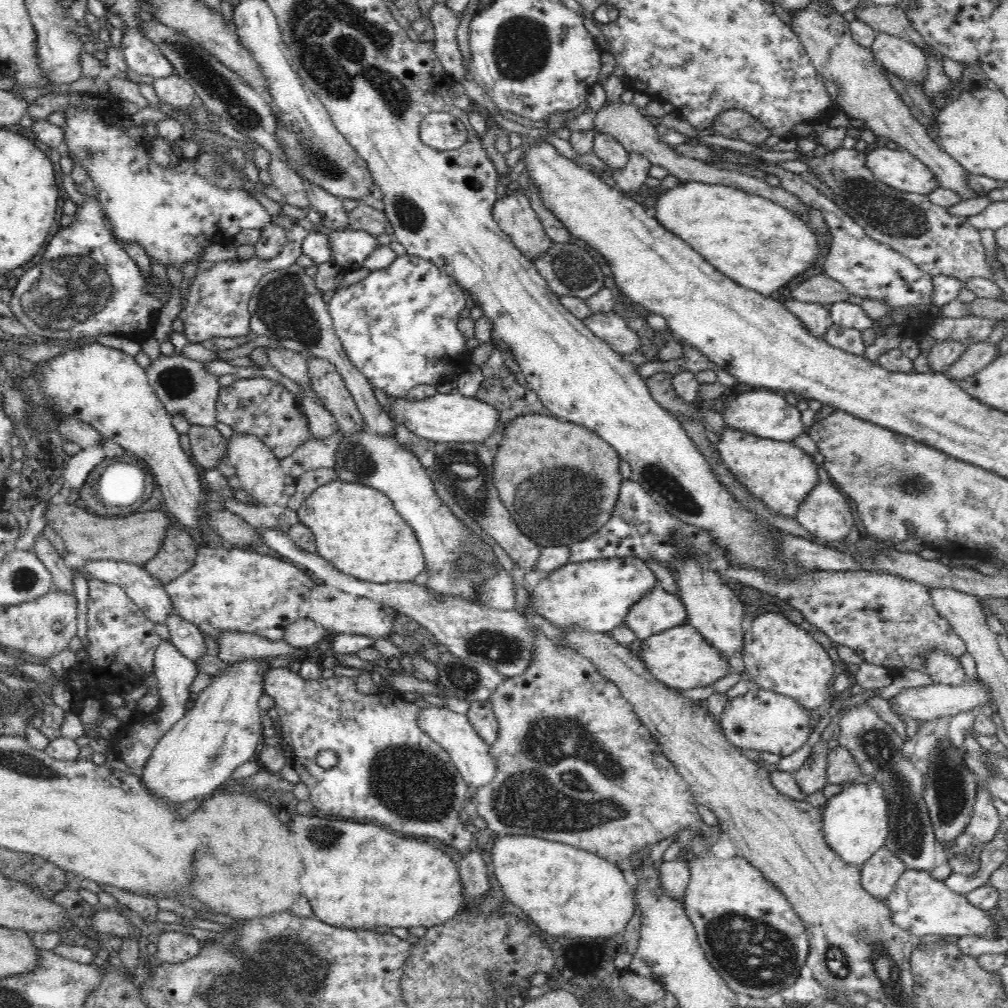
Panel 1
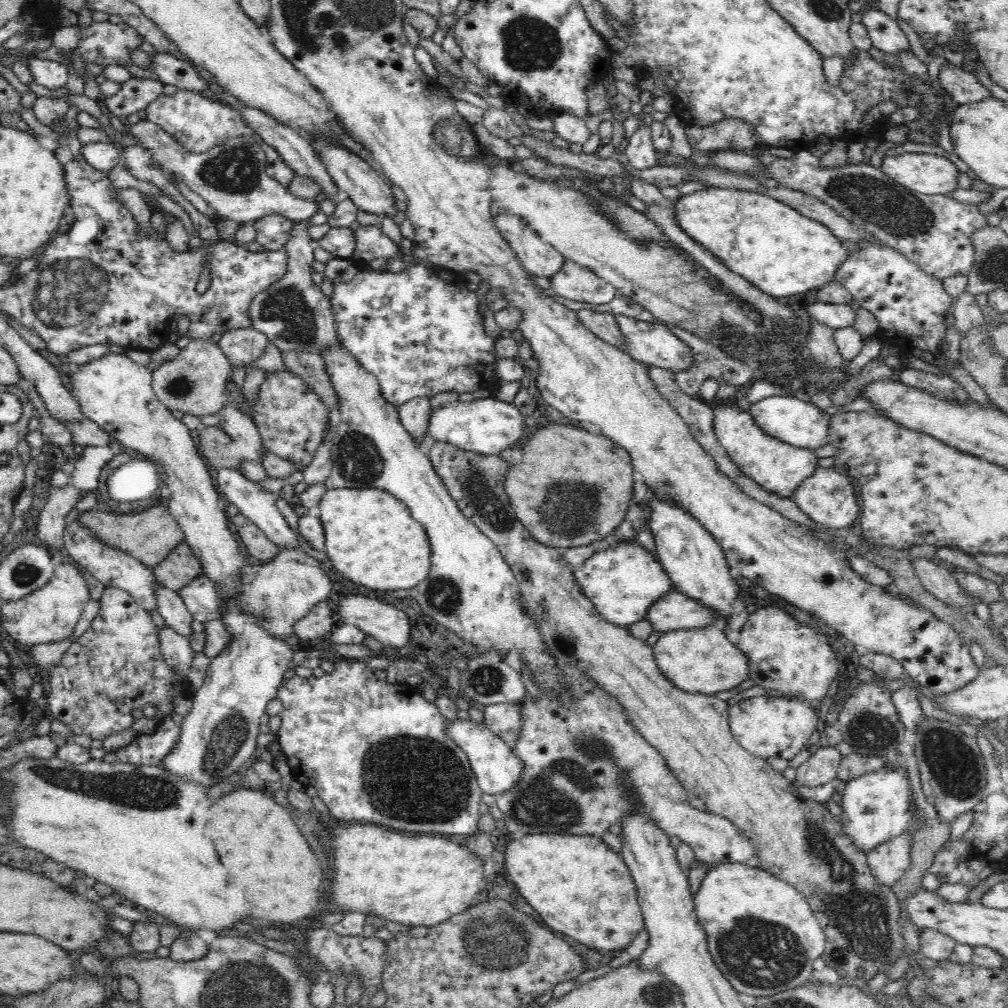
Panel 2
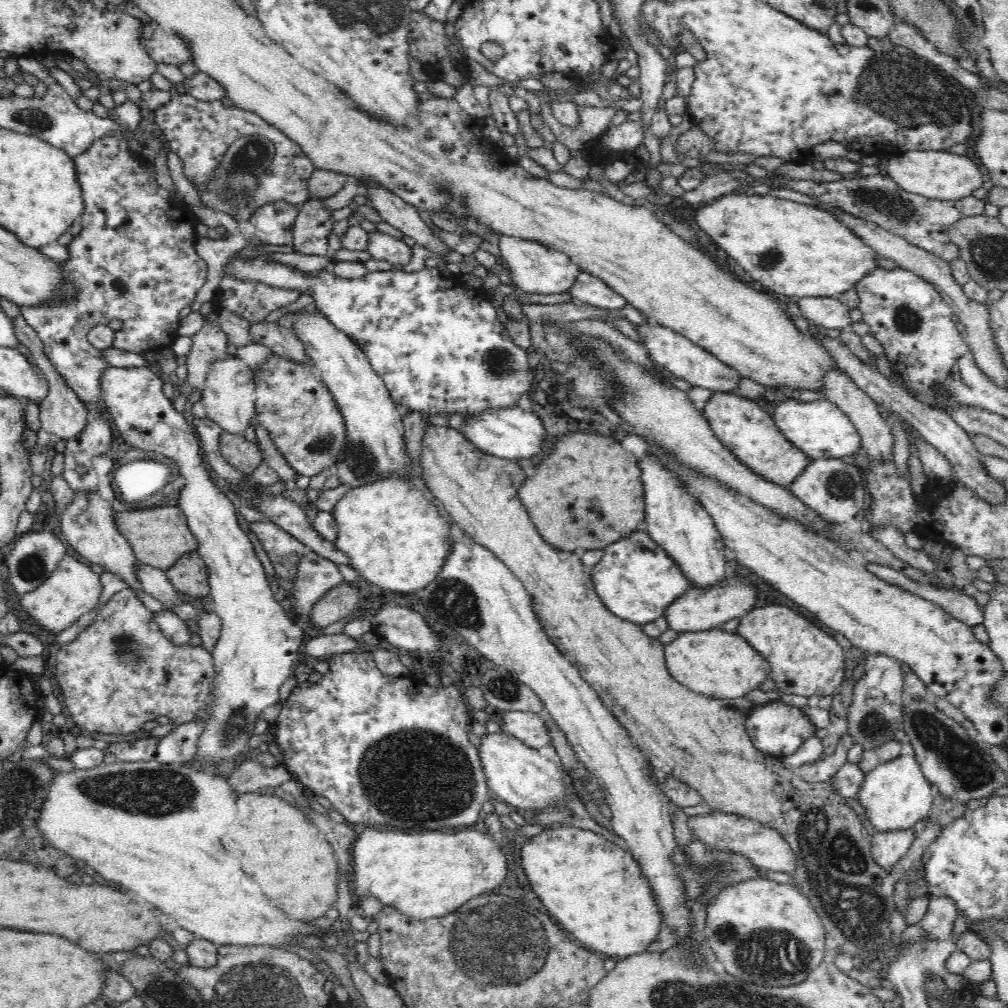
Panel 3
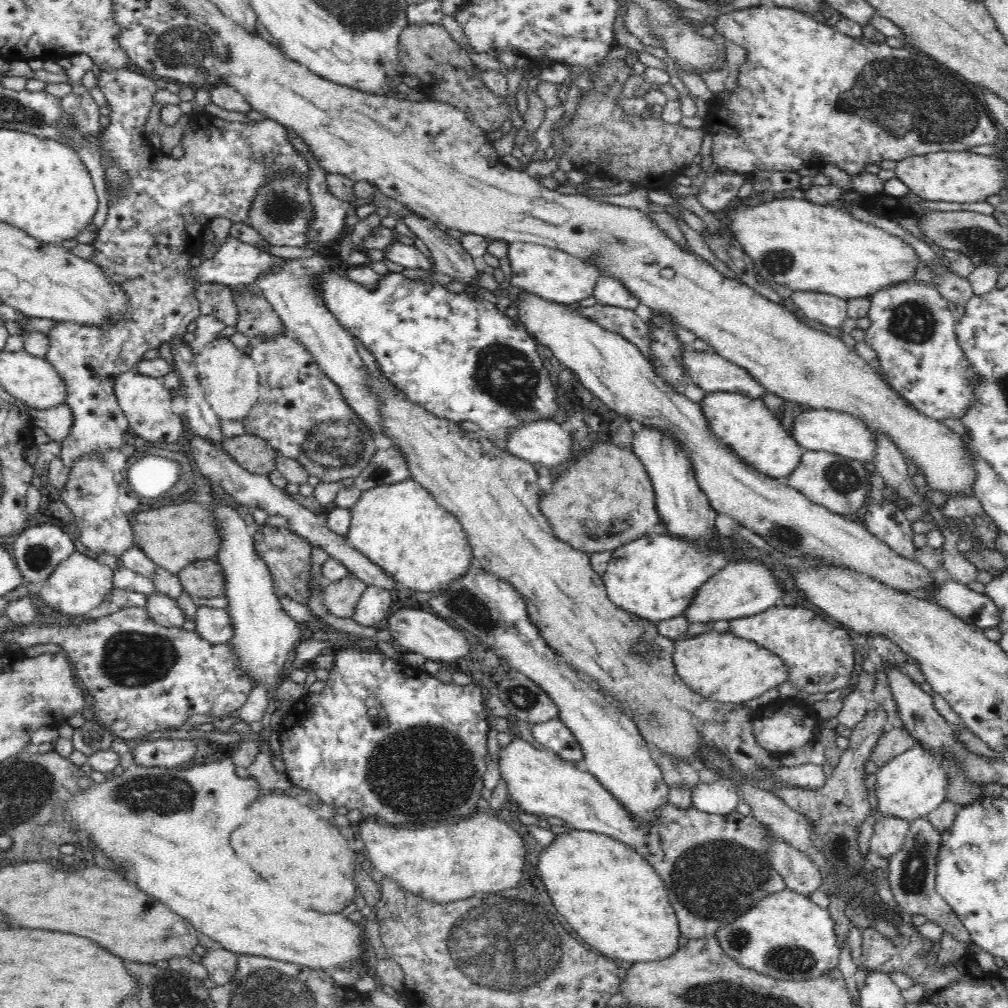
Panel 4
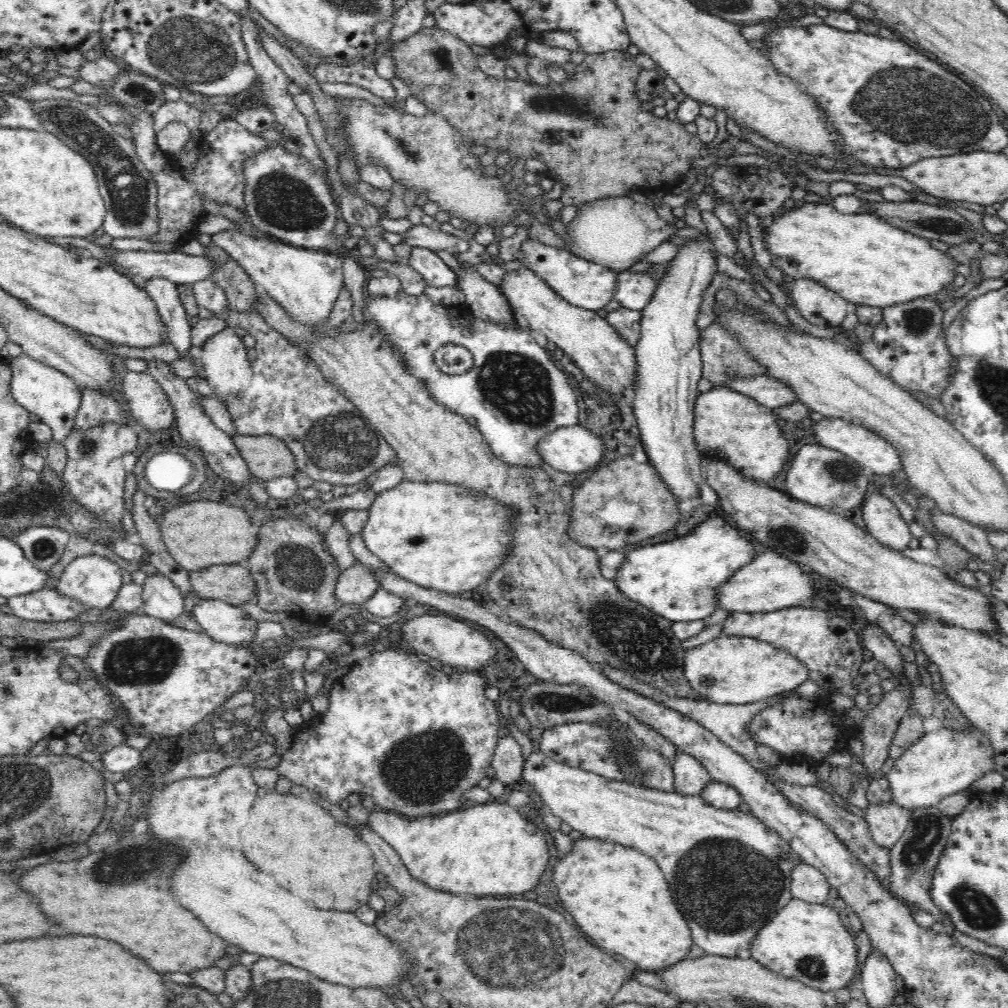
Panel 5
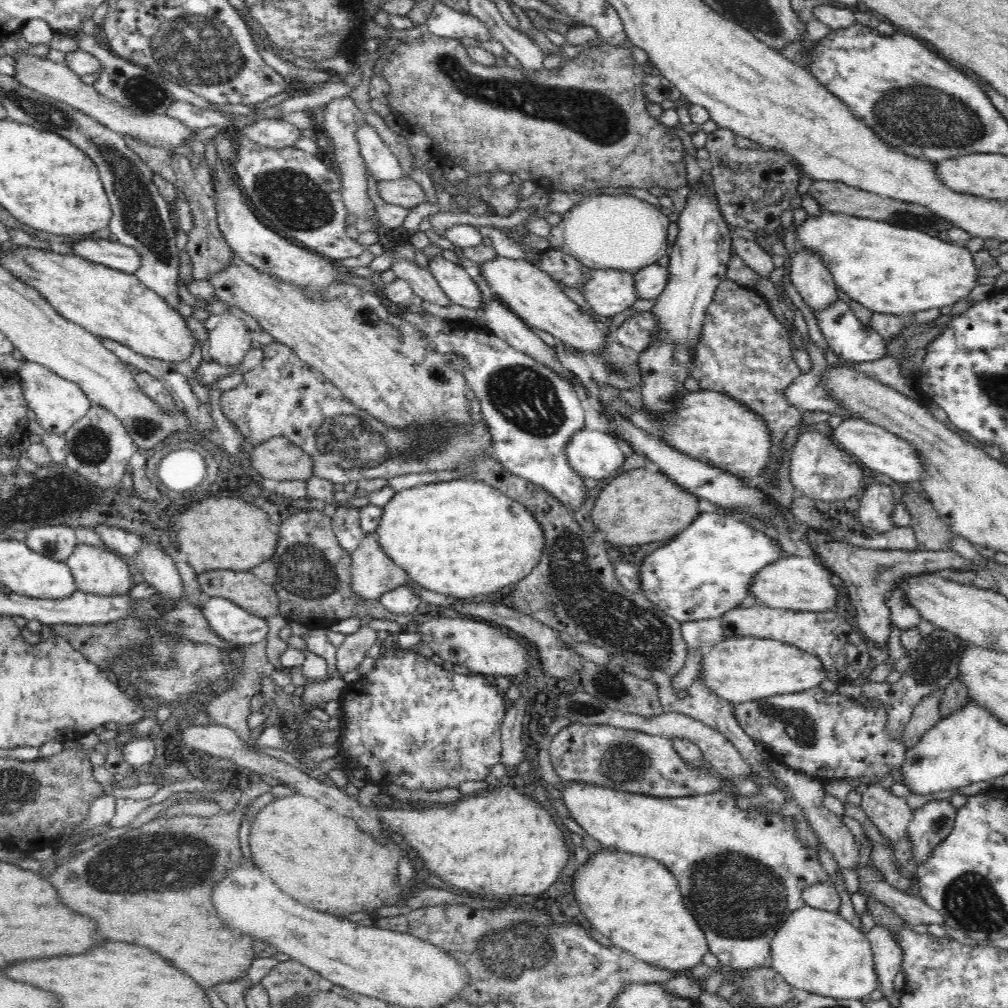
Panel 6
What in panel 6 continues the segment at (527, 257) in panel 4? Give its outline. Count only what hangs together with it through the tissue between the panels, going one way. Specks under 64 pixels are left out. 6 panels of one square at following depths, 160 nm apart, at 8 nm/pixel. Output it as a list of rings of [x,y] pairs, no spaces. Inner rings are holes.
[[[590,269],[582,291],[590,308],[602,317],[626,310],[636,300],[633,272],[614,269]]]

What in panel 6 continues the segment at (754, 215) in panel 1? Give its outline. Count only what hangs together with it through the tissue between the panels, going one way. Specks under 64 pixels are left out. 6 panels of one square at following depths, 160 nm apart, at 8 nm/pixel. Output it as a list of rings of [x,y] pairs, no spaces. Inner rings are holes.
[[[821,210],[820,215],[800,214],[795,230],[797,240],[802,246],[820,255],[822,264],[833,274],[837,288],[841,288],[852,300],[873,312],[893,315],[916,314],[921,310],[942,308],[954,305],[966,298],[975,288],[980,277],[972,259],[973,252],[967,247],[946,243],[932,237],[930,233],[916,229],[898,227],[888,221],[872,220],[868,217],[857,217],[842,213]]]

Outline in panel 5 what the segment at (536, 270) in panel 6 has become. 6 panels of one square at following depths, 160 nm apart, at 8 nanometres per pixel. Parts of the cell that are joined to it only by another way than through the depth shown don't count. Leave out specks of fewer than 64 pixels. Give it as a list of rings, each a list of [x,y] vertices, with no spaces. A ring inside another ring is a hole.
[[[518,268],[507,272],[499,289],[502,289],[513,310],[526,317],[532,330],[541,332],[553,342],[558,353],[570,357],[588,381],[614,395],[622,395],[626,388],[634,386],[637,376],[637,361],[634,347],[622,339],[616,329],[596,311],[578,308],[556,294],[535,272]]]

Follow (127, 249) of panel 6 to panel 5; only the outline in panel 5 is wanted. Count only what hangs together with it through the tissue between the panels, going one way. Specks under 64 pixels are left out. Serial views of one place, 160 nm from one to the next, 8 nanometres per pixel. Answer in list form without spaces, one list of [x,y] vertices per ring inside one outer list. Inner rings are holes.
[[[109,248],[106,249],[110,253],[113,262],[116,262],[132,278],[144,278],[144,280],[150,280],[150,278],[167,278],[176,285],[186,284],[191,285],[200,280],[208,280],[214,272],[214,261],[208,259],[208,257],[192,256],[179,251],[169,252],[155,252],[155,251],[113,251]]]

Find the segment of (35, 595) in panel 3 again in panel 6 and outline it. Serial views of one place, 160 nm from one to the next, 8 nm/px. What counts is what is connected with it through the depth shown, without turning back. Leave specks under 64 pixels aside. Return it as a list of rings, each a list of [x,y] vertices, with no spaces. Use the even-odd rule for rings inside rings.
[[[78,544],[66,563],[80,592],[124,596],[132,588],[128,563],[116,551]]]

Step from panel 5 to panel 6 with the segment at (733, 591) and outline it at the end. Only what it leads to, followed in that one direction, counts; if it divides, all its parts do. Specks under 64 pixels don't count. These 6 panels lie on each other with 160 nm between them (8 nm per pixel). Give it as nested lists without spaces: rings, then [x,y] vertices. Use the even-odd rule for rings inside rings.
[[[796,555],[781,556],[772,564],[761,568],[752,581],[749,592],[756,597],[757,605],[808,612],[822,612],[834,608],[838,596],[836,588],[830,583],[828,573],[814,561],[814,557]]]

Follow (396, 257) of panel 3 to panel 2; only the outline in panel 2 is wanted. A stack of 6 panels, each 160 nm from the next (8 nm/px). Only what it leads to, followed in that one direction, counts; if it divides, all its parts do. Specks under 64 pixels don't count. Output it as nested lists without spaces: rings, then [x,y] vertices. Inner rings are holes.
[[[364,226],[355,231],[356,246],[351,260],[362,267],[375,258],[400,256],[403,251],[385,233],[381,226]]]

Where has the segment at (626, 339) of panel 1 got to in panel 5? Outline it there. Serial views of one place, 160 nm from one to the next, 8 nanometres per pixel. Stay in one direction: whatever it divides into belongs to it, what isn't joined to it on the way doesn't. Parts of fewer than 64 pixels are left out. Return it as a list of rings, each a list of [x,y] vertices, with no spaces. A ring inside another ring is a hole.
[[[754,375],[752,378],[736,378],[729,386],[732,391],[740,392],[756,400],[760,405],[773,410],[798,401],[794,391],[768,375]]]

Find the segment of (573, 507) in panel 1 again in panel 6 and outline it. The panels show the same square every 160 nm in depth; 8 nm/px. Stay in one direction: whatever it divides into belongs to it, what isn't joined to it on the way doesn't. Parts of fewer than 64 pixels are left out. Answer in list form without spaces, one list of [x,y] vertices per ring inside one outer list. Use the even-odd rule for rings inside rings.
[[[640,467],[610,478],[598,494],[590,516],[610,544],[634,546],[672,539],[700,514],[699,501],[660,470]]]

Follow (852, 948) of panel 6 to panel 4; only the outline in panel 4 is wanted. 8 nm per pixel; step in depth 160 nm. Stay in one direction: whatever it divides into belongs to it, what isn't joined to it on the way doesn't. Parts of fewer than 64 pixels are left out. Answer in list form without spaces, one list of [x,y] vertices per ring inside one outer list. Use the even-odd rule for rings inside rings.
[[[786,888],[764,896],[715,932],[722,950],[737,964],[777,980],[812,980],[832,972],[840,958],[835,924],[827,909]]]

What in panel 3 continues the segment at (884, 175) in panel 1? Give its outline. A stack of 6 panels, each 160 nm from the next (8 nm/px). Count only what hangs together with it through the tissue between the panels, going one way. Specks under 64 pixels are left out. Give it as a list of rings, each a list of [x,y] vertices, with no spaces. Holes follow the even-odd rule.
[[[910,151],[900,155],[889,156],[889,160],[884,164],[889,177],[900,185],[904,190],[914,194],[920,194],[926,198],[938,200],[958,200],[965,196],[972,195],[972,191],[982,186],[982,172],[978,165],[968,156],[958,156],[946,151]]]

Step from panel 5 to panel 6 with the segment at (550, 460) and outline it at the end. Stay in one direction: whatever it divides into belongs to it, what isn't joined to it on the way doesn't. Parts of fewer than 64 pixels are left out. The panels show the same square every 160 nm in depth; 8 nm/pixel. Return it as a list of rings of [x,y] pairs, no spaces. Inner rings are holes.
[[[582,430],[571,437],[566,447],[568,464],[581,477],[610,479],[624,462],[624,453],[617,442],[598,430]]]

